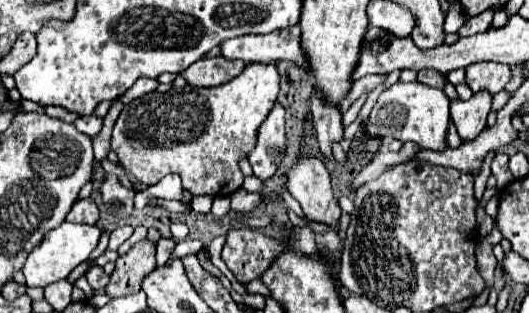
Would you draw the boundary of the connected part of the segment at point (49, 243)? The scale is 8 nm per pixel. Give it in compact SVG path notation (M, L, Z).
M64 221L56 229L48 231L42 243L28 255L26 265L22 269L26 277L28 287L46 287L50 283L56 283L60 279L66 279L74 267L78 267L82 261L90 257L90 253L96 249L100 239L100 229L96 225L78 225Z

